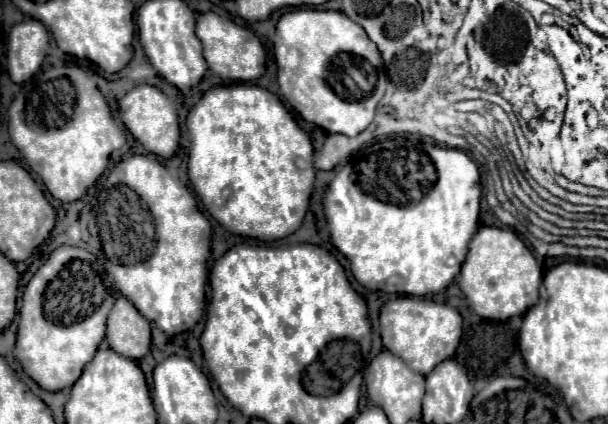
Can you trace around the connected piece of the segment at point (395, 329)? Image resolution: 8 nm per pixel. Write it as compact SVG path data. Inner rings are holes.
M415 296L391 298L380 310L380 332L382 344L402 358L414 372L430 374L436 364L454 356L462 336L462 316L456 308L446 303L432 302L431 299Z

